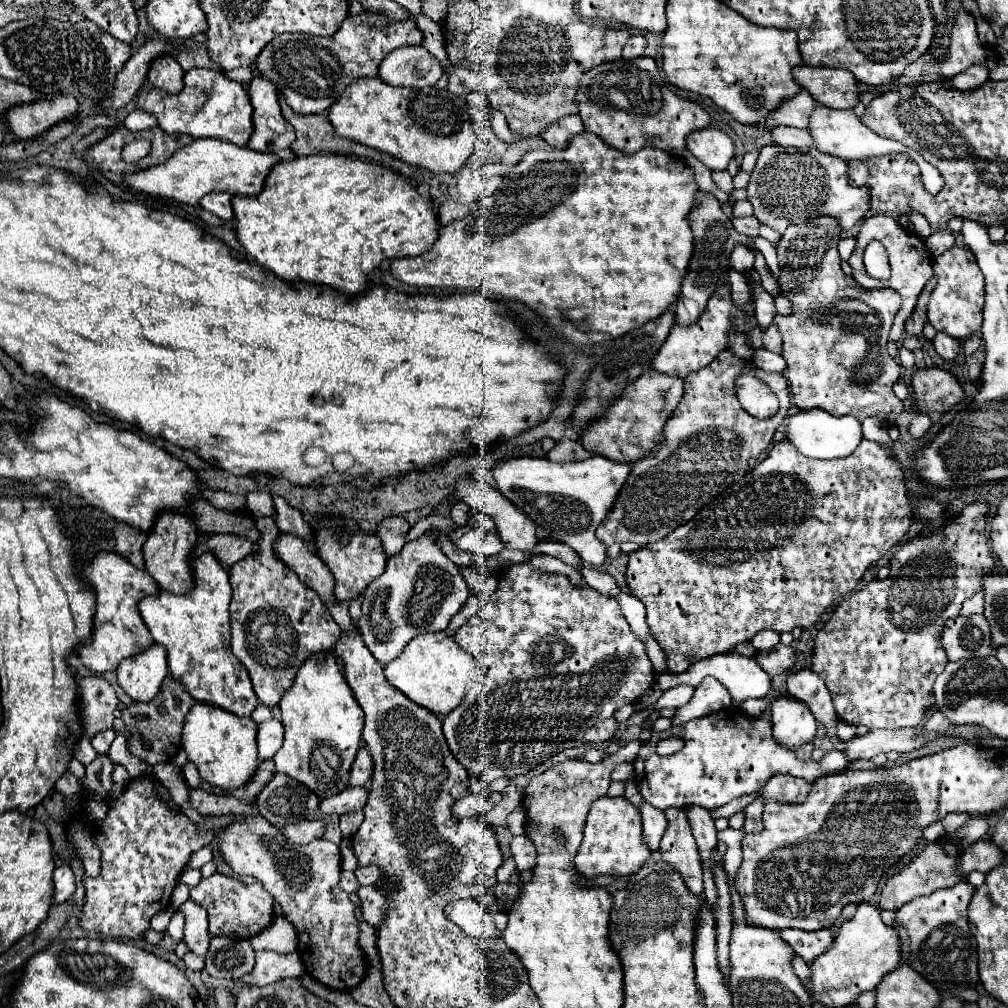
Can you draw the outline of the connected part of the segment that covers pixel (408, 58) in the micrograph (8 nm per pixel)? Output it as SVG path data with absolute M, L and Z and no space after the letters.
M404 46L382 60L378 78L382 76L382 82L388 82L390 86L424 88L434 86L442 74L444 68L440 60L424 46Z

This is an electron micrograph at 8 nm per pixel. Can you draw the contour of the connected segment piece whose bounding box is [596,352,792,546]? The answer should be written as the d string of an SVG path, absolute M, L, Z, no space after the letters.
M720 352L708 366L700 368L698 372L690 372L684 378L684 396L682 396L680 404L676 406L672 418L666 422L664 444L660 446L660 450L656 454L632 464L632 472L628 476L624 488L618 494L618 502L614 504L610 516L596 530L598 540L602 540L606 546L612 546L616 542L618 544L634 542L638 546L646 546L656 540L662 540L674 528L688 522L702 506L712 502L722 490L726 490L730 484L738 482L750 470L748 460L762 454L770 446L772 436L778 430L778 426L784 422L784 418L788 416L792 402L790 402L790 390L788 390L788 382L784 378L784 374L770 374L770 372L756 368L754 374L758 378L762 378L772 388L772 392L778 396L780 412L768 420L752 418L750 414L746 414L742 410L742 406L736 398L736 392L734 392L734 380L742 370L744 370L744 362L738 356L734 356L732 352Z

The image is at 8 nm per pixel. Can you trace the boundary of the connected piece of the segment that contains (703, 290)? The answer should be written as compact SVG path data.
M702 194L702 202L698 208L692 210L690 222L692 222L696 246L694 246L694 256L690 260L690 272L686 274L686 278L682 282L682 294L676 302L676 322L682 326L694 324L698 320L698 316L702 314L702 310L706 308L706 302L714 294L714 290L728 280L728 258L730 258L730 252L734 250L734 246L738 242L742 242L742 244L754 248L750 236L742 236L740 232L734 230L730 218L722 212L720 202L712 194Z

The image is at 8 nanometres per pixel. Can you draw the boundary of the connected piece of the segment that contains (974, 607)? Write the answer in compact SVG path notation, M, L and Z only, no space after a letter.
M978 592L978 594L974 594L972 598L968 598L966 602L964 602L964 606L962 606L962 616L970 616L970 614L982 614L982 610L984 610L984 594L982 592Z

